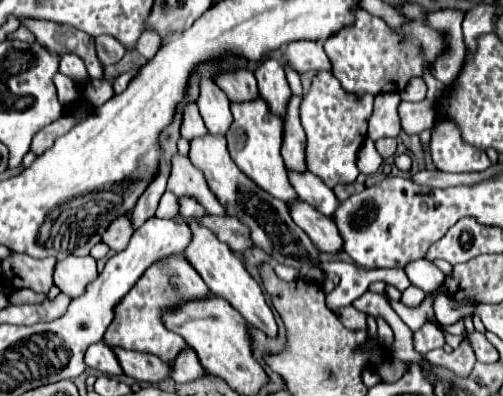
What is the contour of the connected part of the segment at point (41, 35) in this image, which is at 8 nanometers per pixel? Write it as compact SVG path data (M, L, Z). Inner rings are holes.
M22 20L22 24L30 28L36 40L48 46L50 52L58 52L58 54L72 52L84 60L90 76L96 76L96 80L104 78L104 66L96 56L94 38L88 36L86 32L80 32L78 28L72 26L46 22L46 20Z

